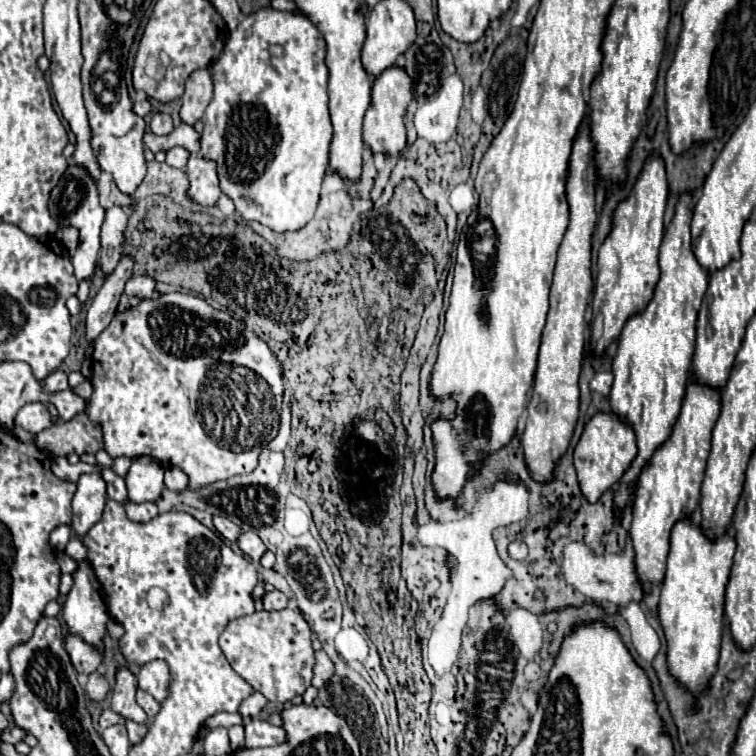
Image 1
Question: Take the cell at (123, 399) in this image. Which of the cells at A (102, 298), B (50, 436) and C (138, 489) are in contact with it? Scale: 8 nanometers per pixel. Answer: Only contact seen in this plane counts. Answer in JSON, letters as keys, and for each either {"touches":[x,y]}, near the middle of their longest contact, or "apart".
{"A":{"touches":[103,329]},"B":{"touches":[98,425]},"C":{"touches":[152,457]}}

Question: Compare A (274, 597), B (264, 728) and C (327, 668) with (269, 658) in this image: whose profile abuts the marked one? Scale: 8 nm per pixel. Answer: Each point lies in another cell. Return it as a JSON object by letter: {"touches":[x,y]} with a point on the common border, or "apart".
{"A":{"touches":[273,610]},"B":"apart","C":{"touches":[313,668]}}

